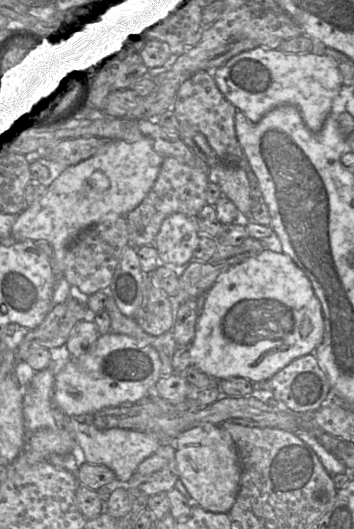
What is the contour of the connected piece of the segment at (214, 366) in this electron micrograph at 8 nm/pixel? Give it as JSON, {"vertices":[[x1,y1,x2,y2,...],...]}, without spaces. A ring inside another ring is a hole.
{"vertices":[[264,249,260,253,249,257,222,273,210,289,205,293,204,308,197,318,195,335,192,339,191,357,192,365,217,380,242,377,251,382,270,380,277,372,290,364,293,360,304,355,314,353,316,347,322,342,324,336,324,318,321,303,316,297,312,284,305,273,285,253,273,252]]}

